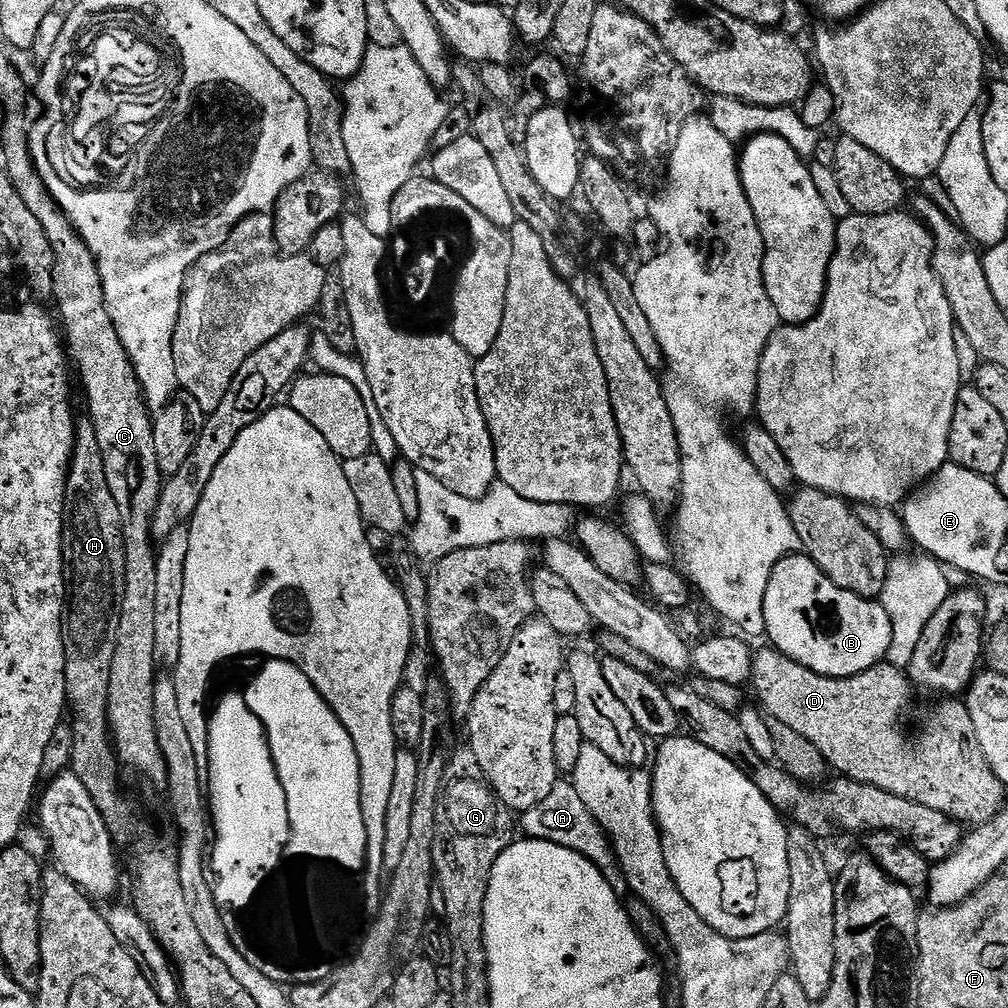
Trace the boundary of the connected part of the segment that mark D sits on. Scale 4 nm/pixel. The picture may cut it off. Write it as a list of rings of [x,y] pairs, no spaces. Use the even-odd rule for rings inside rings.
[[[765,646],[752,657],[751,687],[756,687],[756,696],[761,700],[763,711],[778,718],[778,722],[790,726],[802,738],[810,738],[823,754],[829,769],[836,768],[841,777],[866,786],[878,786],[898,798],[918,802],[918,806],[930,806],[938,814],[946,814],[961,826],[979,826],[993,820],[1005,807],[1006,785],[994,774],[982,746],[978,746],[978,734],[974,734],[974,721],[970,718],[967,703],[960,698],[944,698],[932,712],[924,733],[917,744],[912,744],[904,729],[904,715],[912,704],[914,685],[905,669],[881,662],[857,676],[839,680],[823,676],[788,656],[782,655],[771,646]]]

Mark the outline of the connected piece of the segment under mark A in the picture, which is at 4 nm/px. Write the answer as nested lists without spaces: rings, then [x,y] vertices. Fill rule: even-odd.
[[[557,782],[554,790],[550,790],[550,794],[546,794],[546,798],[538,802],[538,806],[523,813],[522,820],[525,837],[561,844],[582,854],[590,862],[594,862],[594,866],[598,866],[598,870],[604,875],[606,882],[610,882],[615,892],[618,894],[628,892],[628,882],[624,878],[624,871],[620,869],[620,861],[612,849],[611,840],[594,818],[594,814],[586,810],[586,802],[578,798],[578,790],[570,782]]]

